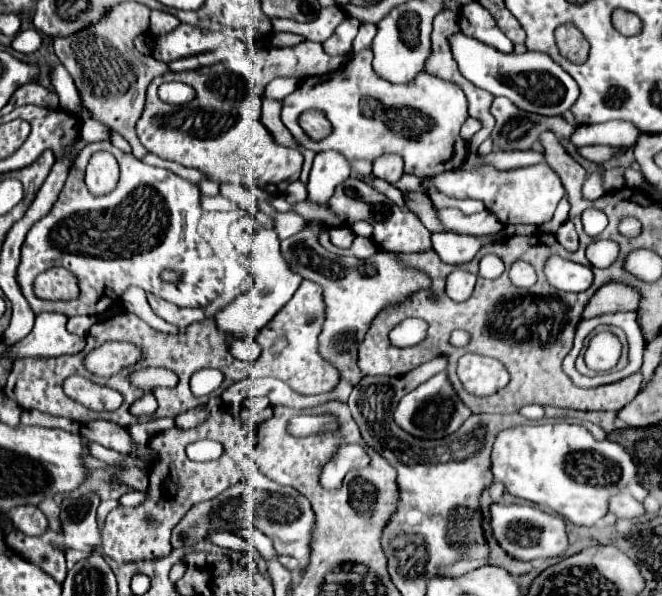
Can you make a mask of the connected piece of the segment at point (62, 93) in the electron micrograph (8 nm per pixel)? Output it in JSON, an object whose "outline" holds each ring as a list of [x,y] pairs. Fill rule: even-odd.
{"outline":[[[58,64],[58,66],[52,68],[50,82],[52,82],[52,86],[54,86],[54,90],[56,90],[58,98],[60,98],[60,108],[62,110],[72,112],[76,116],[82,116],[82,120],[90,118],[88,110],[84,110],[82,104],[80,104],[80,96],[78,96],[78,90],[74,86],[72,76],[68,74],[68,70],[62,64]]]}

